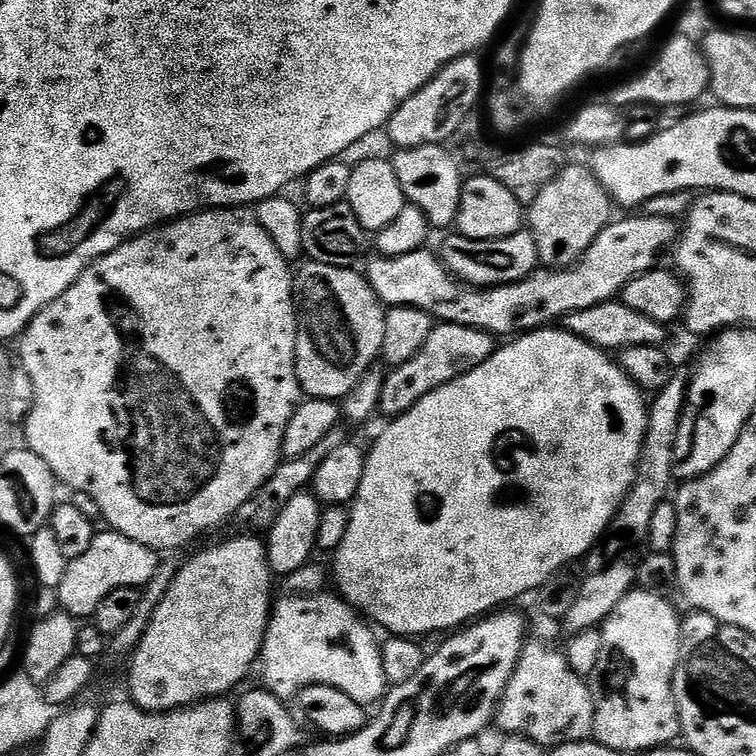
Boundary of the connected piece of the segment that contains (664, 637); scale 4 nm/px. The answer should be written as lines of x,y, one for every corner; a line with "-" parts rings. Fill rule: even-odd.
656,590
627,592
600,628
602,654
590,677
596,703
592,736
621,754
651,753
653,748
671,745
682,732
682,713
672,693
672,679
680,665
682,616
660,596

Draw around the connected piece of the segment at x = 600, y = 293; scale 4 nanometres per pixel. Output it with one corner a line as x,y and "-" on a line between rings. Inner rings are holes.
628,214
625,220
613,219
602,230
598,238
586,250
586,254
569,268
544,268
529,274
524,280
513,284
500,284
497,288
476,288
465,284
463,280
452,275
448,267
435,251
421,250
402,254
401,256
377,255
366,269
370,286
376,291
381,304
394,308
420,308
428,312
437,321
458,326
470,326
478,330
491,332
497,338
515,338
526,332
535,332
538,328
551,325
572,312
586,310
590,306
605,304
607,300
619,297
626,282
661,263
660,255
671,249
678,239
678,224
670,216
650,216
647,214

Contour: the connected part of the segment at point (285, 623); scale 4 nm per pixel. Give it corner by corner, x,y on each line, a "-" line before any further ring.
317,594
315,596
284,596
271,609
263,646
258,657
262,666
263,687
285,702
295,699
302,688
310,685
328,685
349,694
354,702
365,708
377,705
388,690
385,670
382,669
381,645
374,631
347,601
337,595

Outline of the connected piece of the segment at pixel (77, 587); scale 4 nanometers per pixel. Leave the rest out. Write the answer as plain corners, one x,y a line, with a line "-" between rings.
115,530
97,531
90,542
90,550
81,556
73,556
66,566
66,574
62,574
62,582
58,589
59,607
77,618
95,617
98,606
102,606
102,598
119,588
143,589
154,578
161,557
155,551

